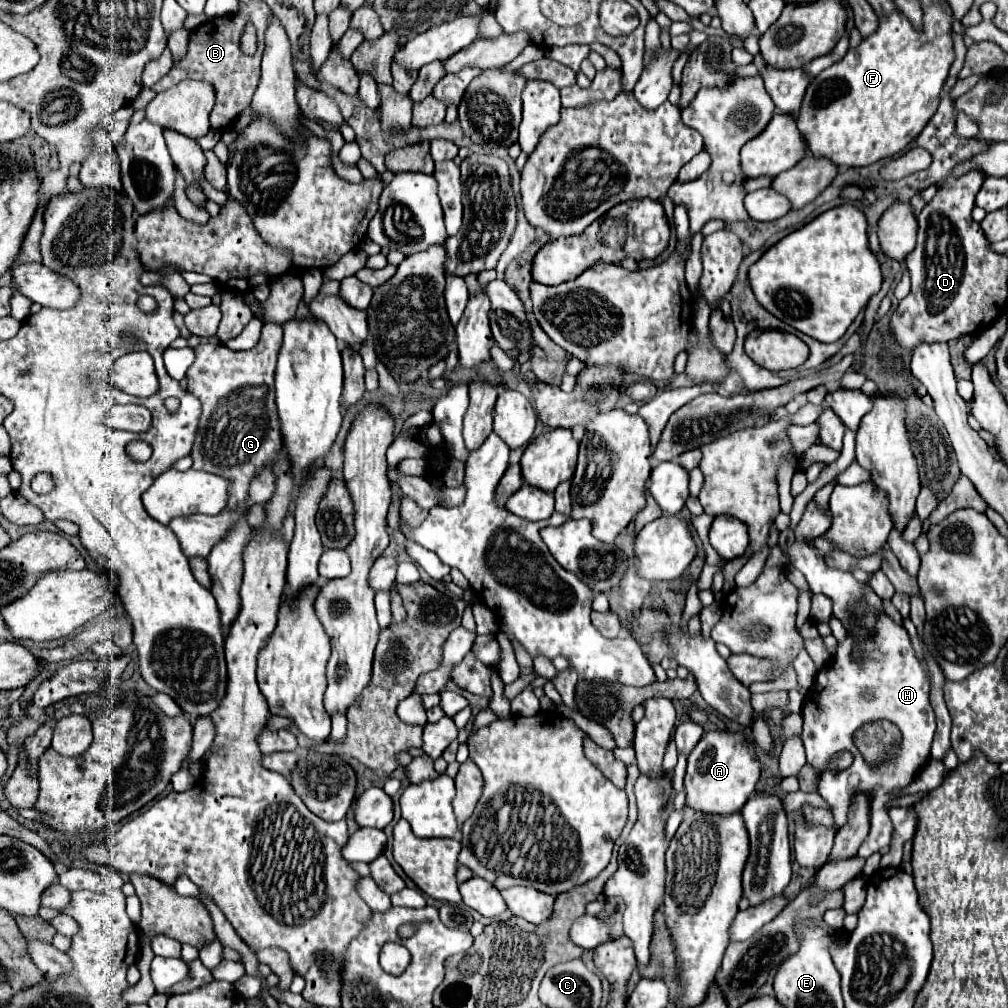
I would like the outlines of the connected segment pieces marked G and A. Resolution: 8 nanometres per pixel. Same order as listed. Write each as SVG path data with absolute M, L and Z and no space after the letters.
M263 324L259 344L247 352L231 352L219 342L203 342L195 348L197 360L187 372L187 388L203 404L191 452L193 468L231 480L227 508L237 508L249 496L251 478L275 462L281 446L273 386L281 338L283 330L279 324Z
M727 728L709 730L697 742L689 754L685 790L687 804L693 810L703 810L709 814L733 814L743 808L743 804L753 796L759 782L761 764L755 754L755 746L741 732L729 732Z

